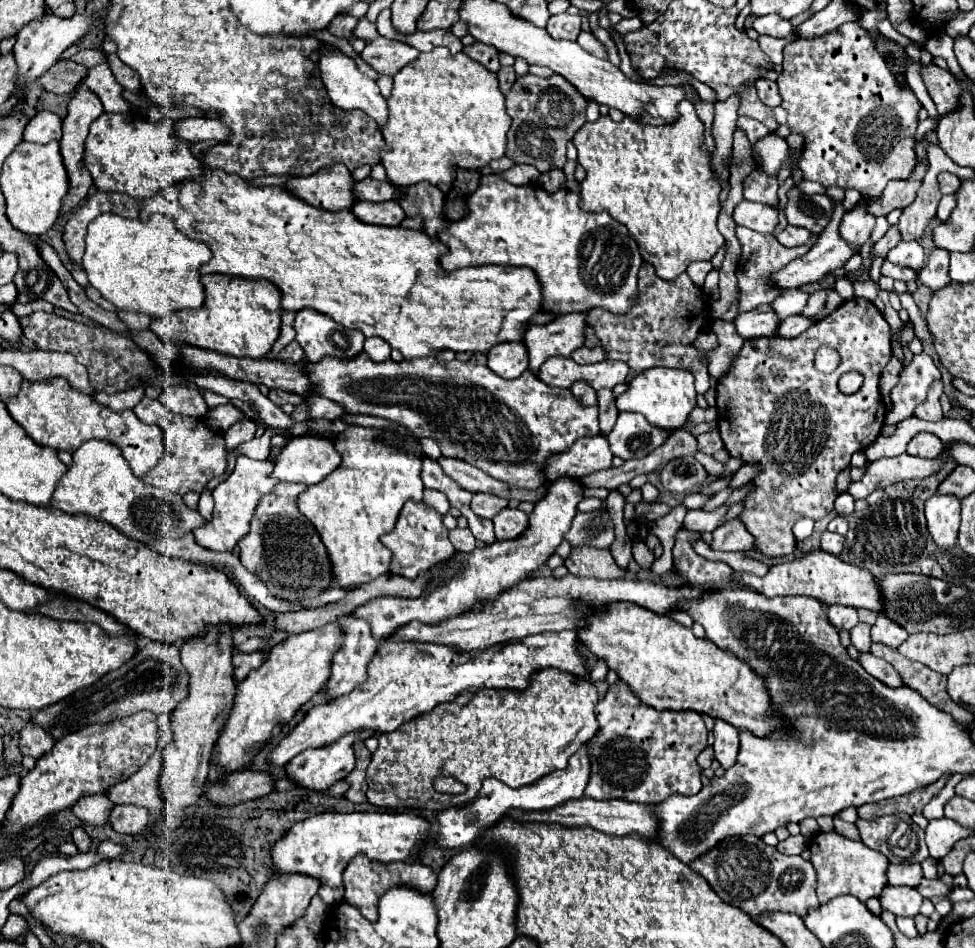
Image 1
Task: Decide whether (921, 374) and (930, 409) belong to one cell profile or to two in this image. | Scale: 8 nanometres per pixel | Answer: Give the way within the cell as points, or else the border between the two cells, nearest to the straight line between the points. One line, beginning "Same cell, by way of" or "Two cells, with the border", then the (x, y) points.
Two cells, with the border (914, 415), (915, 408), (921, 402), (924, 402), (924, 397), (927, 397), (928, 389), (937, 380), (941, 379)

